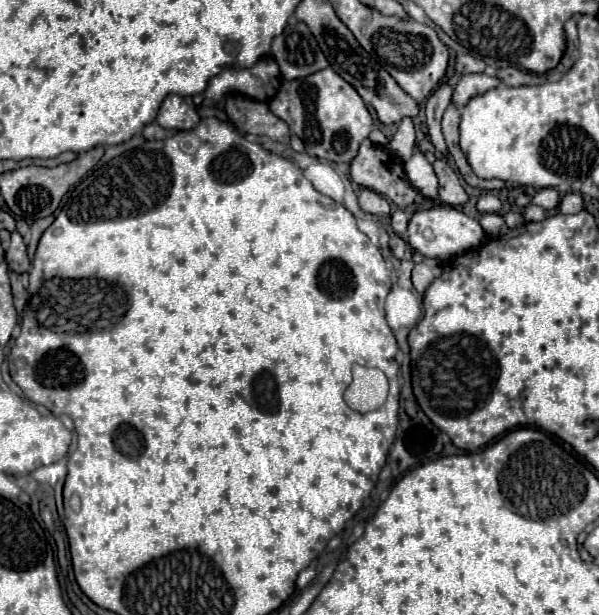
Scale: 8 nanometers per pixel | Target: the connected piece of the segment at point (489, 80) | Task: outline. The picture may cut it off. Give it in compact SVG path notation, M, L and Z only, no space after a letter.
M471 73L471 75L463 75L453 91L453 103L455 107L465 107L469 103L469 99L483 95L485 91L497 87L501 81L495 77L489 77L485 73Z

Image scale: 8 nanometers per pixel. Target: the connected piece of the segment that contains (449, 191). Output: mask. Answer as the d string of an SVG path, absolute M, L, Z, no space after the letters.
M437 159L433 163L433 169L439 179L439 197L447 205L461 205L467 201L467 193L459 181L459 175L451 169L451 165L445 159Z

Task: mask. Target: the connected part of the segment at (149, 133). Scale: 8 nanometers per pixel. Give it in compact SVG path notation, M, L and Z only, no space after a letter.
M149 123L149 125L143 129L143 137L145 137L145 139L165 139L165 137L167 137L167 129L163 129L163 127L157 125L157 123Z

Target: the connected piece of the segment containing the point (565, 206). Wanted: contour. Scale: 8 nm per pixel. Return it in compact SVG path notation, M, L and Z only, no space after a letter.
M569 193L559 203L561 213L579 213L581 209L583 209L583 197L579 193Z

